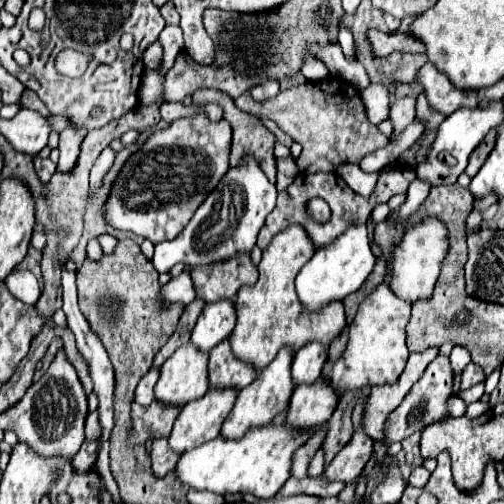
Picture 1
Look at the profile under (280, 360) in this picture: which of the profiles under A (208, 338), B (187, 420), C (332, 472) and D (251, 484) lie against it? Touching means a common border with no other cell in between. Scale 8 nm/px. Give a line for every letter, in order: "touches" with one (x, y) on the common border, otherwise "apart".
A: apart
B: touches (228, 412)
C: apart
D: touches (244, 433)

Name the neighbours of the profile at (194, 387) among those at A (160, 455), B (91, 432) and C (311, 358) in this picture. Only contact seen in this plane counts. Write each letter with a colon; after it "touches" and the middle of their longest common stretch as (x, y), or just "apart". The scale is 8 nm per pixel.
A: apart
B: apart
C: apart

